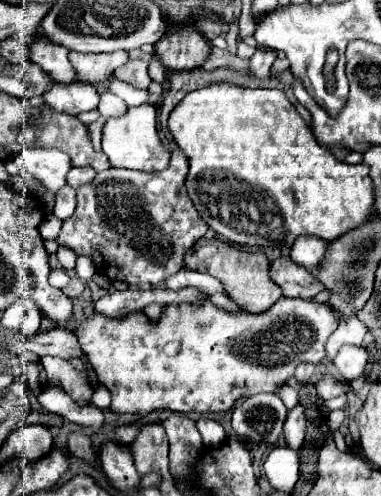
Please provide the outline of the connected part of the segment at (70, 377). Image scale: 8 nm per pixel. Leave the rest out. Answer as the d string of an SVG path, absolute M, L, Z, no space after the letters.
M44 356L42 358L42 366L48 374L48 382L50 384L58 384L66 394L70 394L76 402L84 400L84 402L92 402L92 394L94 388L88 384L88 380L76 372L68 360L62 358L52 358L52 356Z

